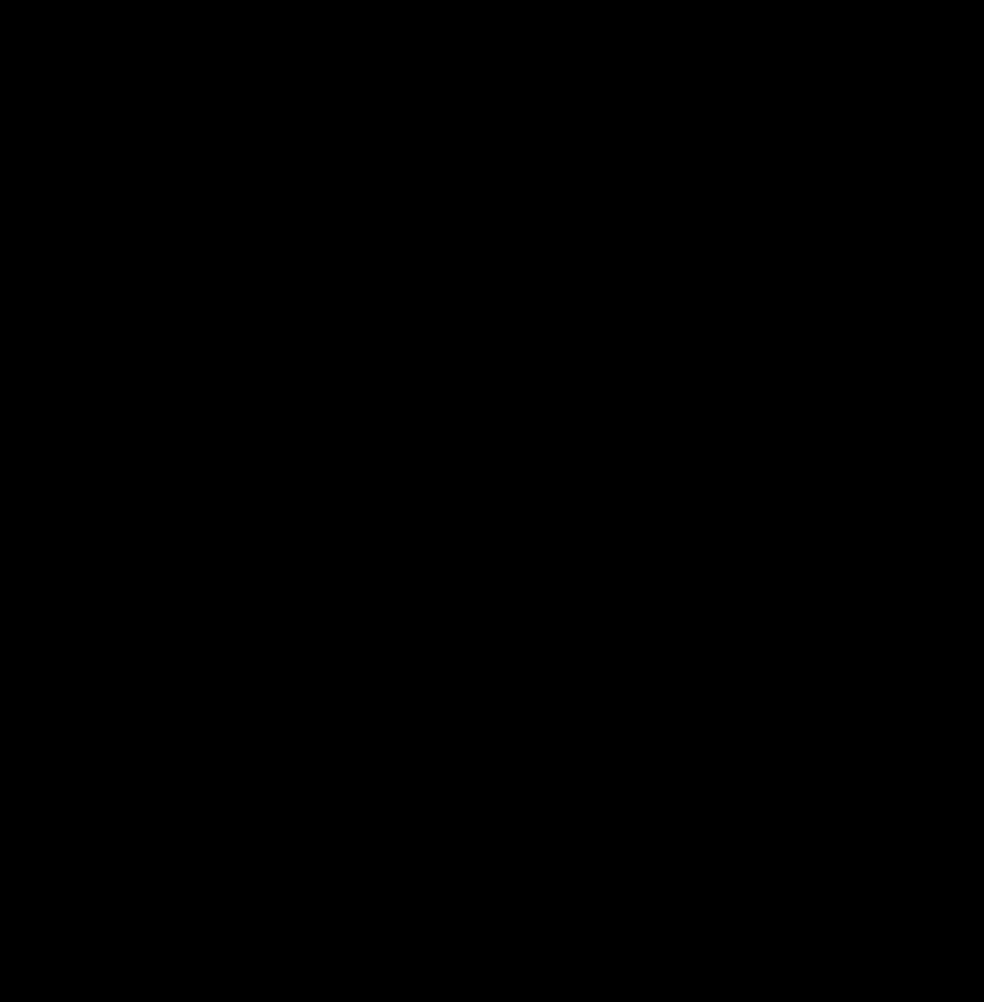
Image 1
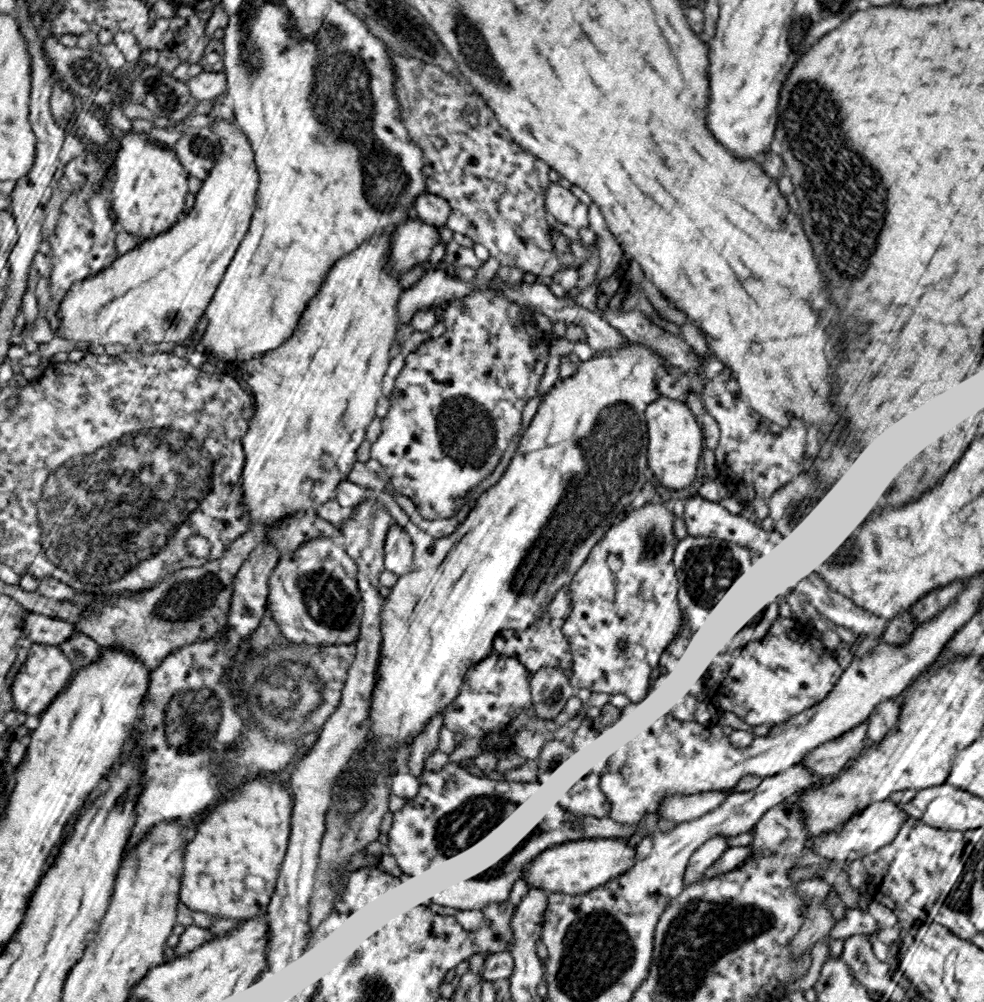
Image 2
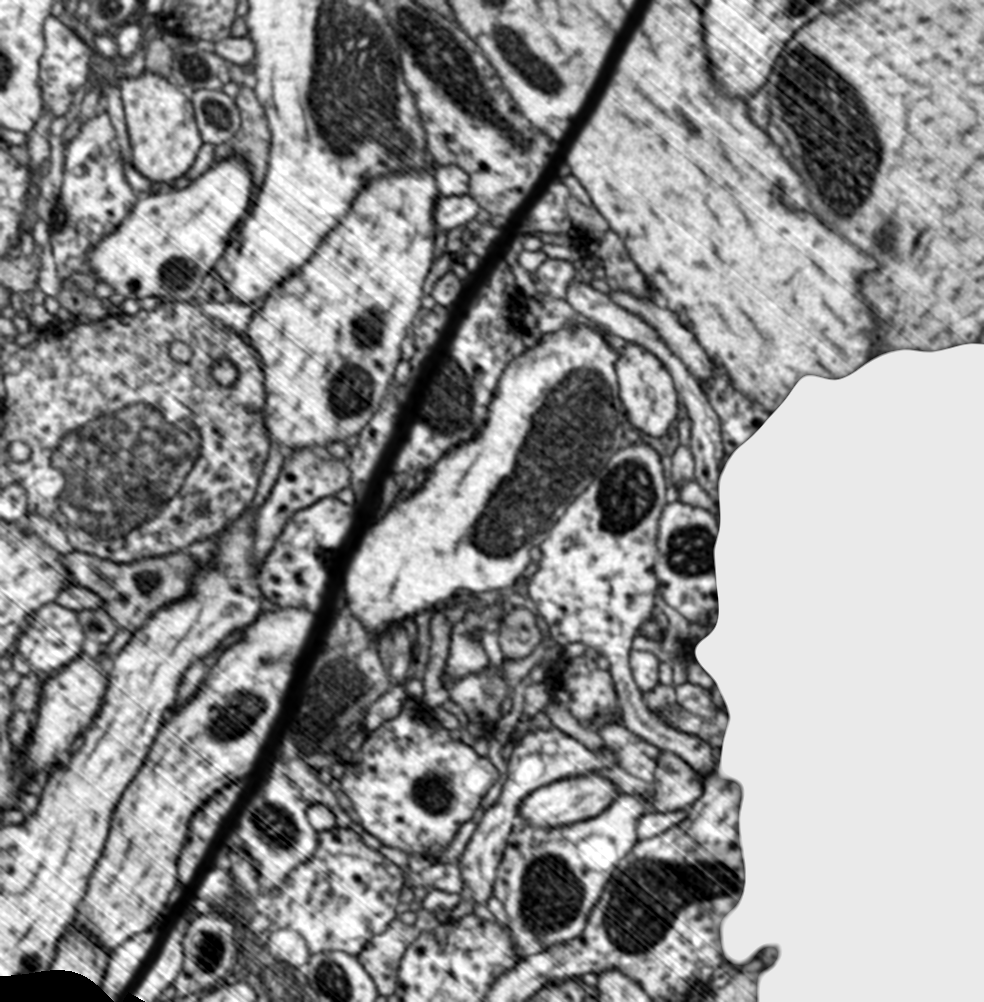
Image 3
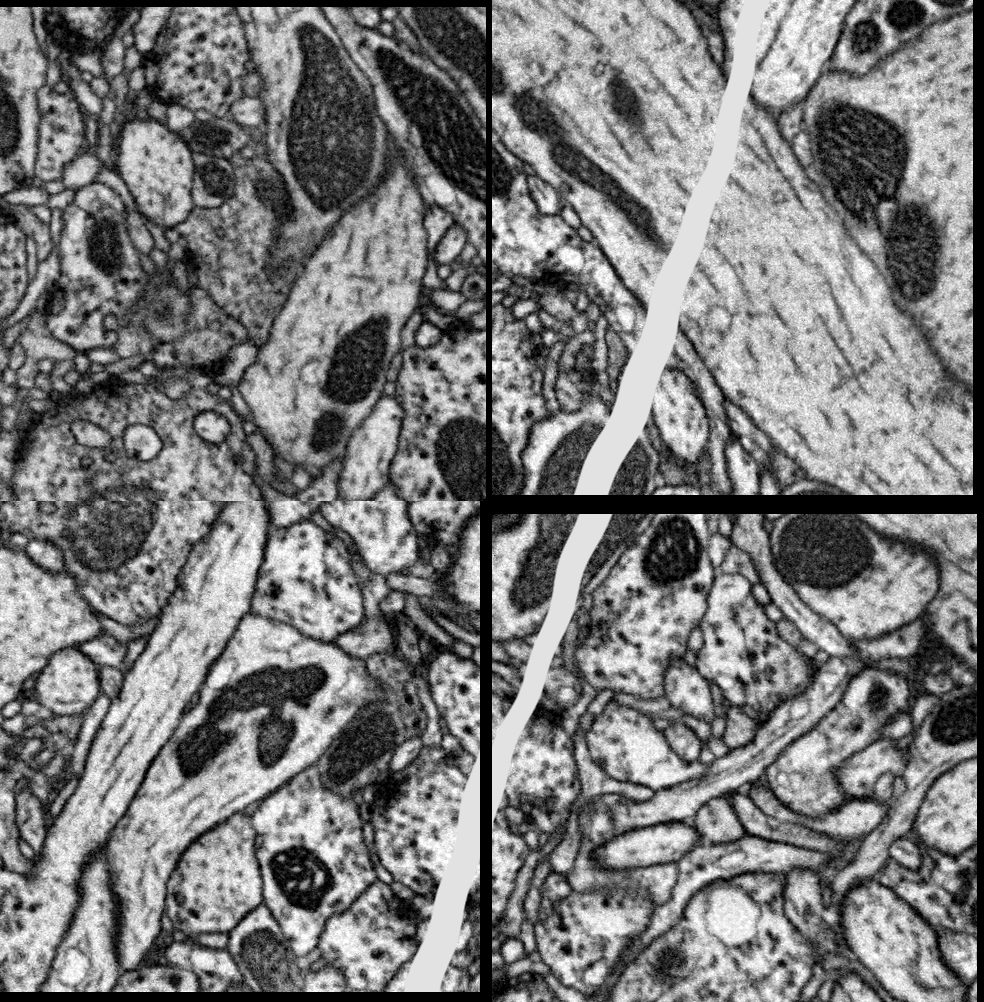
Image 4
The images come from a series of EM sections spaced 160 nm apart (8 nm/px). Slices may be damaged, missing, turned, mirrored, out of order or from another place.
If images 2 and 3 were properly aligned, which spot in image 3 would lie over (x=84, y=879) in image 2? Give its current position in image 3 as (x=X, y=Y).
(x=71, y=835)

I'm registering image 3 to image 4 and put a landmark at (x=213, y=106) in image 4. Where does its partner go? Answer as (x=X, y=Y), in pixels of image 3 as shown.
(x=219, y=45)

